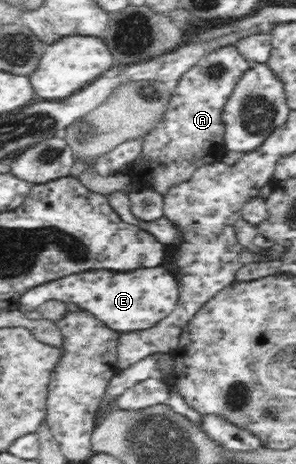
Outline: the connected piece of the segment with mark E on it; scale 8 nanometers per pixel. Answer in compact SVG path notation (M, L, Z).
M163 266L153 268L137 269L129 272L112 272L110 270L90 270L69 275L56 281L38 285L23 293L18 300L18 310L23 313L36 310L38 306L46 301L56 300L66 303L75 303L78 307L95 315L103 321L110 329L118 333L132 333L145 330L155 326L162 318L168 317L175 310L178 303L179 286L174 275L168 273Z

